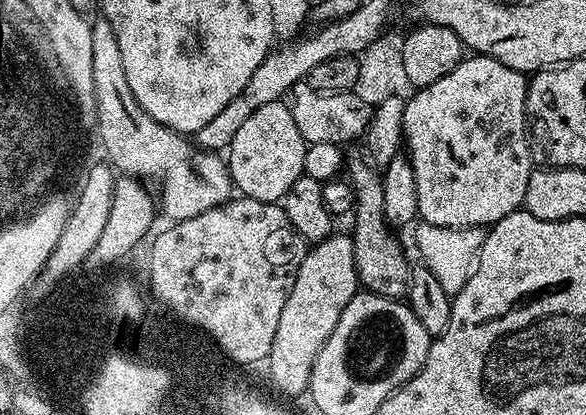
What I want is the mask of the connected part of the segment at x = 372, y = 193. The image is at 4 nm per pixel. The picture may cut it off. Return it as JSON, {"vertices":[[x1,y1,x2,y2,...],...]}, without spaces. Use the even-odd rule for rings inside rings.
{"vertices":[[355,156,346,161,345,172,349,177,352,192,355,194,353,217,355,225,349,229,351,245,353,246,354,275,366,291,378,296,392,298,406,297,407,289,411,283,412,265,407,264,407,256,399,245,396,233,388,224,383,207,385,206,385,190,383,177,378,171,374,172,361,157],[395,235,395,236,394,236]]}

